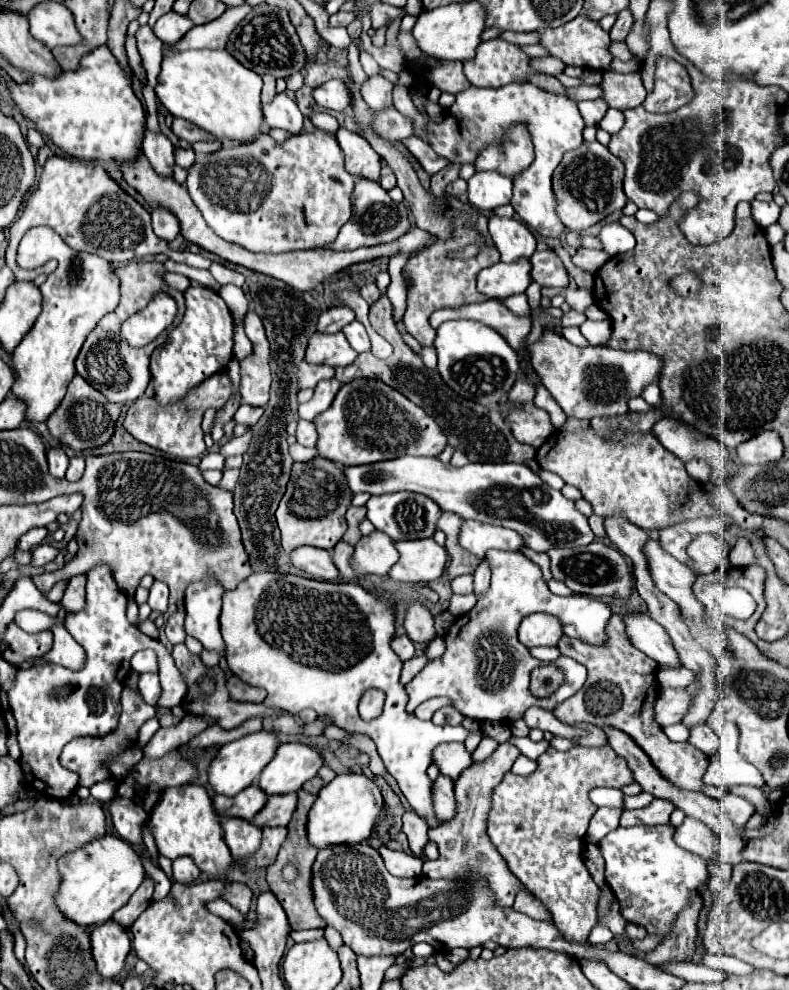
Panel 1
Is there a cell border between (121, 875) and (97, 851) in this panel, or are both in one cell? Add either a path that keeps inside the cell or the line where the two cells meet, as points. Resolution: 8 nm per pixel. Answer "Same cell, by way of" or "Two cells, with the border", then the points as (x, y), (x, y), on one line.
Same cell, by way of (125, 873)

